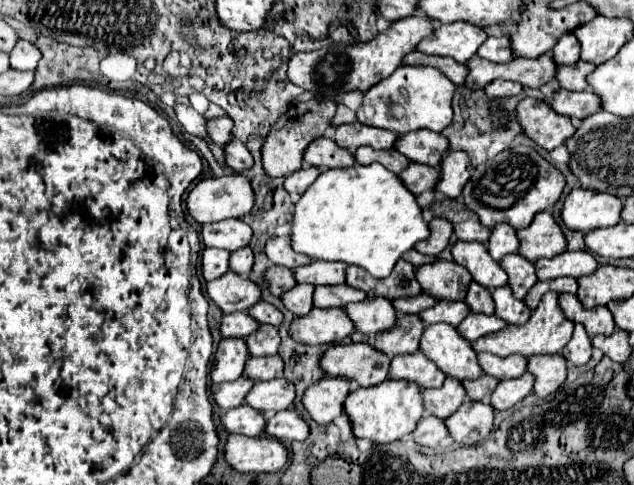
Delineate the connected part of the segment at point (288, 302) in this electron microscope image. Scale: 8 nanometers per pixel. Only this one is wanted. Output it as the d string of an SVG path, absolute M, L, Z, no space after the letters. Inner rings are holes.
M298 284L292 290L284 292L280 298L286 310L290 310L294 316L304 316L312 310L312 292L312 284Z

